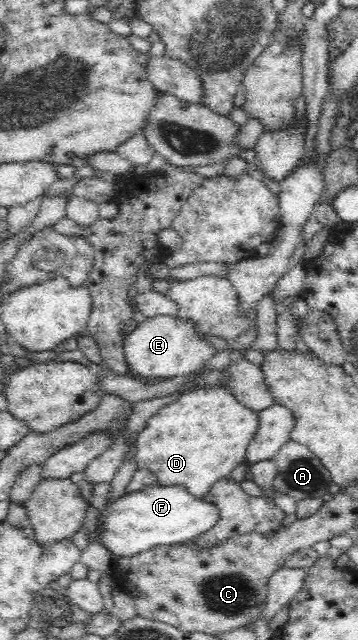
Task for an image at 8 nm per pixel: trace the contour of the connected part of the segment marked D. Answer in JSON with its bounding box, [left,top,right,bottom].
[135,386,258,499]

